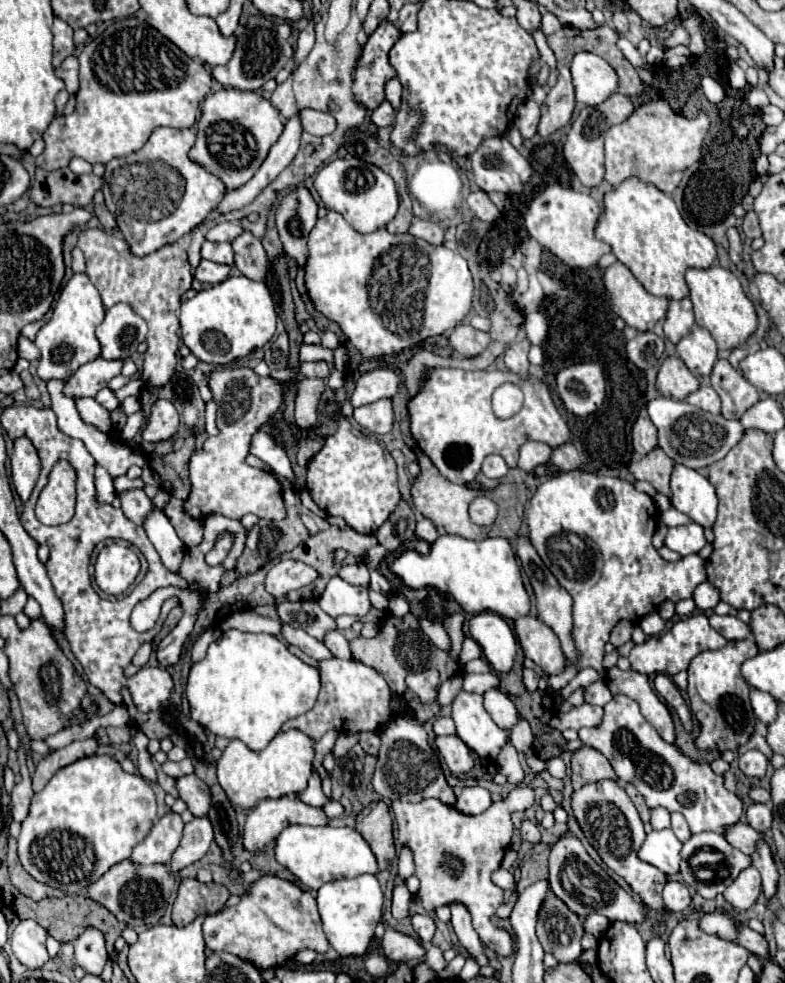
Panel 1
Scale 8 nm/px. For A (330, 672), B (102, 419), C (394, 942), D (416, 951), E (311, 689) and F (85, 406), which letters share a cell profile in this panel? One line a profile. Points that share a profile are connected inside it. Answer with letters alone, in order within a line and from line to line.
A
B F
C D
E

